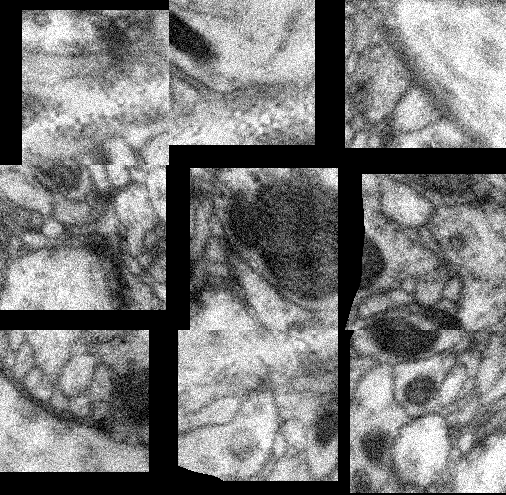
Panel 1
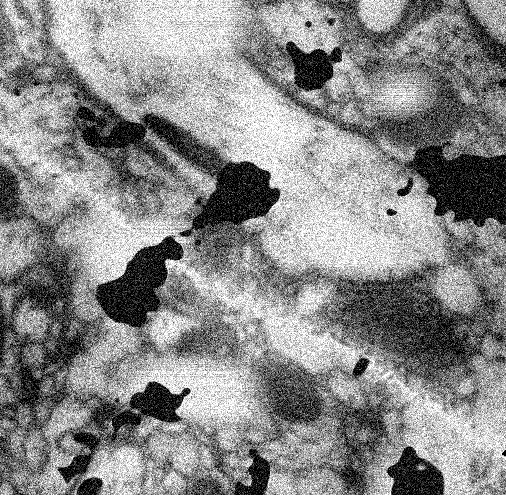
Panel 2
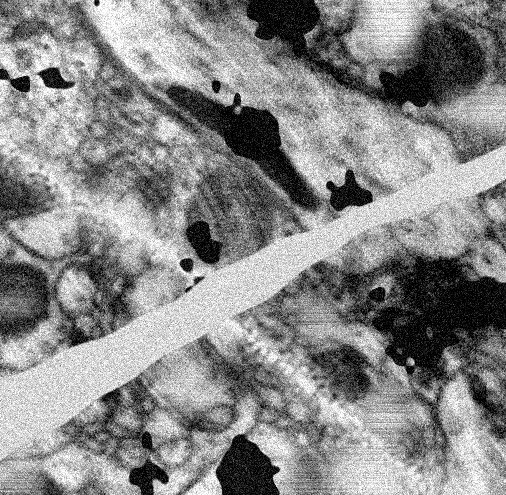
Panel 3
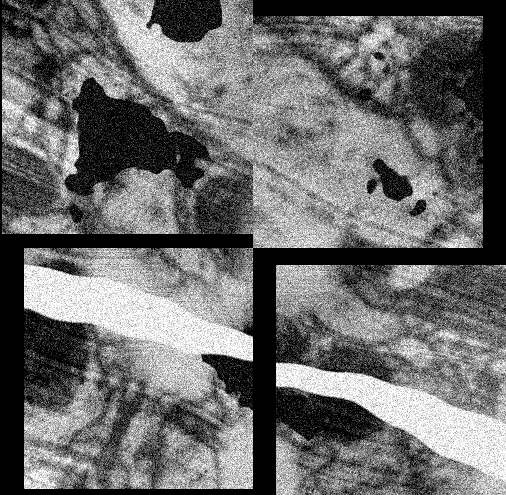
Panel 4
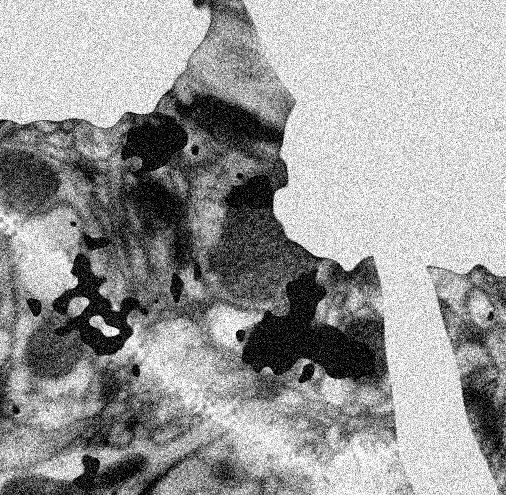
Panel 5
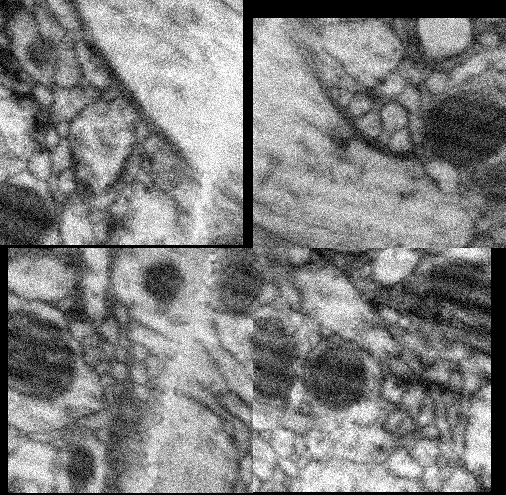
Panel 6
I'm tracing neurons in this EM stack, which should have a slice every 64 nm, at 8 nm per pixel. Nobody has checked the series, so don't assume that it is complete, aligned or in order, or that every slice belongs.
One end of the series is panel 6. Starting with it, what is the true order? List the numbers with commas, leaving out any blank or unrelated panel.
6, 4, 2, 3, 5, 1

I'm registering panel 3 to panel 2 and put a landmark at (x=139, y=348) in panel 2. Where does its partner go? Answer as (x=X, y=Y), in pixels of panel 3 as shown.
(x=202, y=351)

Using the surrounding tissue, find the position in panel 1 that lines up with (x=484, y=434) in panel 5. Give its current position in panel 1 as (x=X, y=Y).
(x=114, y=289)

